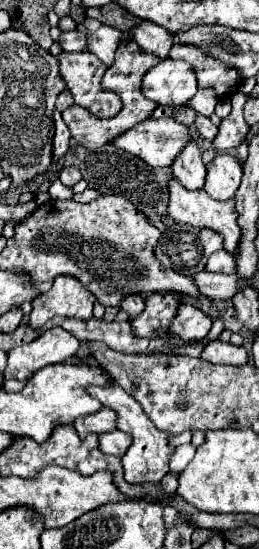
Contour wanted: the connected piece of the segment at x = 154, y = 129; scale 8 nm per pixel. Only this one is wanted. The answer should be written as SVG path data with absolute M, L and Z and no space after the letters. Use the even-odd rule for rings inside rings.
M161 118L137 124L121 138L115 138L113 144L157 168L171 166L189 142L191 132L185 124L179 124L173 118Z

